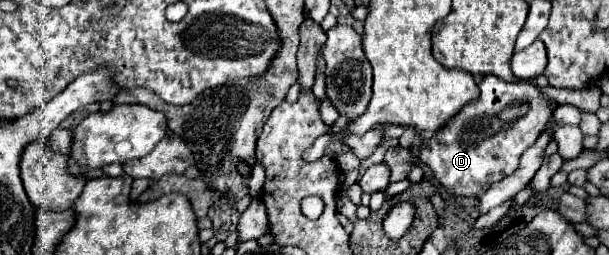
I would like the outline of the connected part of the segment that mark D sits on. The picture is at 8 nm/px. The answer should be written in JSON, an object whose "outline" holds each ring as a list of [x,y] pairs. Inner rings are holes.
{"outline":[[[485,76],[479,90],[481,96],[475,108],[473,104],[465,106],[451,124],[443,126],[421,146],[421,162],[433,170],[433,176],[451,196],[477,198],[491,184],[509,176],[517,168],[521,154],[539,138],[551,110],[557,108],[555,102],[539,94],[533,82],[503,82],[501,78]]]}

